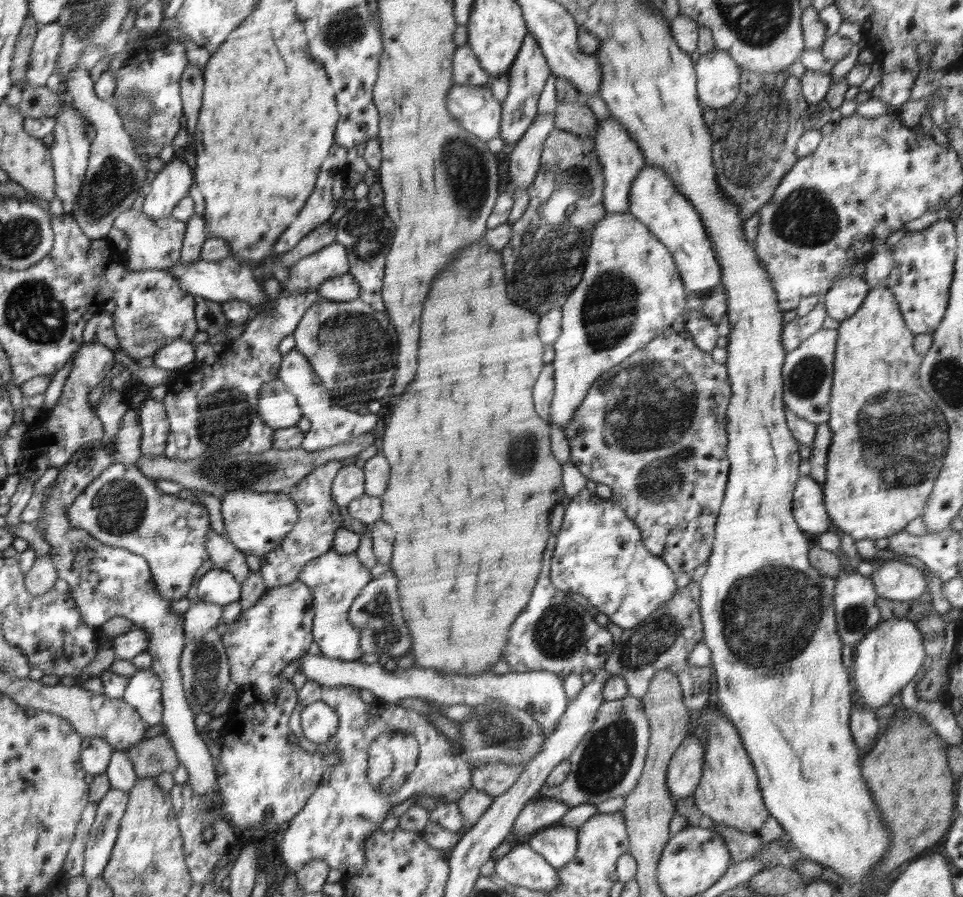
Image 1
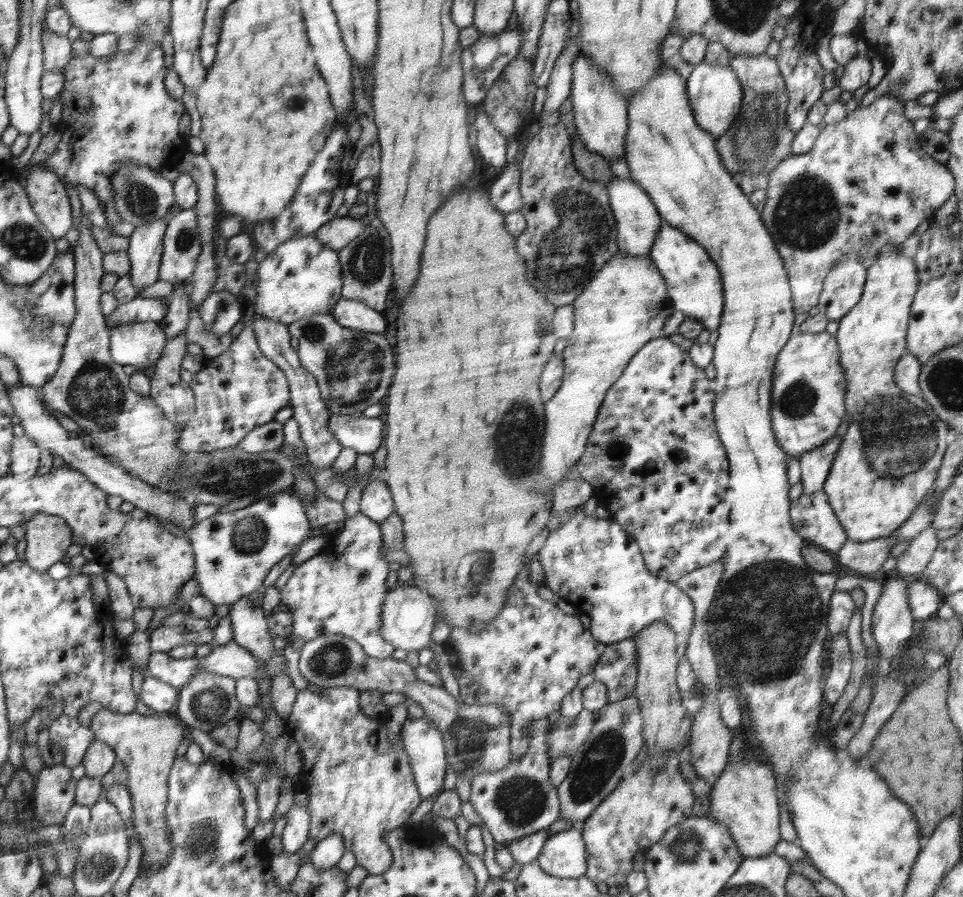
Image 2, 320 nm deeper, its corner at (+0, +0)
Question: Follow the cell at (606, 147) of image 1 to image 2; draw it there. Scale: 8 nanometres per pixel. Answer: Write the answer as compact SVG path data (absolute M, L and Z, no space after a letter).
M613 176L611 183L607 185L607 191L609 192L609 205L616 223L618 250L632 257L648 257L663 221L652 202L652 198L631 178Z

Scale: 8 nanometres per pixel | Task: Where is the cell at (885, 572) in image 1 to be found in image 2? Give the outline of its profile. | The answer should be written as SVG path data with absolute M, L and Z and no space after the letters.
M921 580L909 583L908 600L913 617L924 621L936 616L943 596L931 583Z

